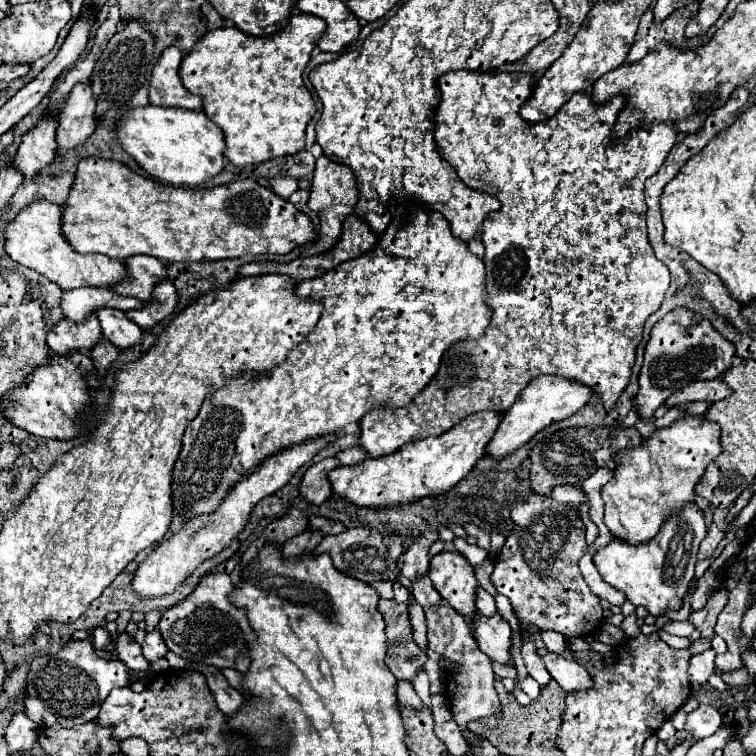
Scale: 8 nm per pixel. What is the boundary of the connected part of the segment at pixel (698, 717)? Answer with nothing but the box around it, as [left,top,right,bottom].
[685,704,723,740]

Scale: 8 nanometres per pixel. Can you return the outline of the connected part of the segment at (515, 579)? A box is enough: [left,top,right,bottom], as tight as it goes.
[491,486,603,686]

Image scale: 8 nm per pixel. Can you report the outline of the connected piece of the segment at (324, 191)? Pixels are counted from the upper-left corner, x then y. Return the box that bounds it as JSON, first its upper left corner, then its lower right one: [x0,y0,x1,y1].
[303,156,359,256]

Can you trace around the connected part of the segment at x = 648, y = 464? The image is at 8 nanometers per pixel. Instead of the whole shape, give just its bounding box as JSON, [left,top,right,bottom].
[601,416,721,546]

